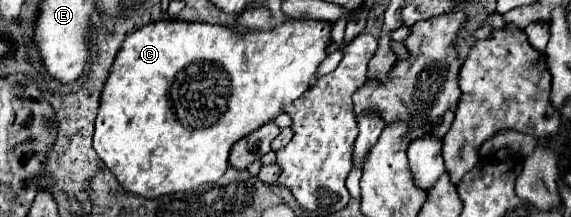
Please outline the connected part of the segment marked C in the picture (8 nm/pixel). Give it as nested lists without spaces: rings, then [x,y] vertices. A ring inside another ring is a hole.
[[[290,20],[274,26],[274,30],[246,34],[208,22],[150,22],[130,34],[116,54],[102,90],[92,146],[106,168],[132,194],[156,198],[216,182],[228,168],[230,148],[310,88],[310,80],[328,56],[330,32],[332,24],[322,20]]]

